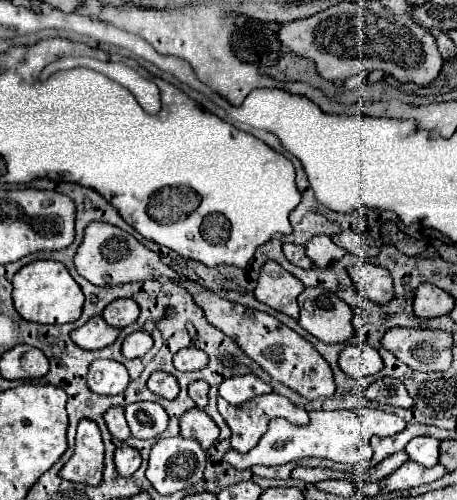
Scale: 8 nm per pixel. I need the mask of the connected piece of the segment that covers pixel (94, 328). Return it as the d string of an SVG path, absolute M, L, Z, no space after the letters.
M94 316L84 326L72 330L70 338L82 350L100 350L110 346L118 338L118 334L120 334L118 328L108 326L102 316Z

